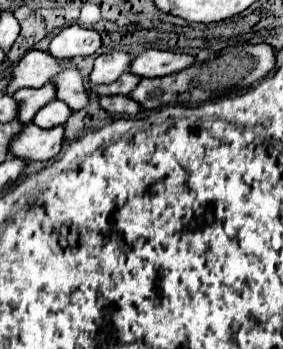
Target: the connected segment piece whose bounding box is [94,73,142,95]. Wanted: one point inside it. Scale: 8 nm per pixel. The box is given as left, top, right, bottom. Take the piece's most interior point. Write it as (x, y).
(126, 84)

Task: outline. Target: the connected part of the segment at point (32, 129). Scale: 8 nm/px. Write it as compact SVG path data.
M28 123L24 131L12 141L12 155L30 161L48 161L58 155L64 141L64 125L52 129L40 129Z

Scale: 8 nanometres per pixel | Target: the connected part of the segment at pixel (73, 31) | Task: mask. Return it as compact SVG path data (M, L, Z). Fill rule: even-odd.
M72 25L52 39L48 51L56 59L70 59L70 57L92 55L100 45L102 45L102 39L96 31L84 29L80 25Z

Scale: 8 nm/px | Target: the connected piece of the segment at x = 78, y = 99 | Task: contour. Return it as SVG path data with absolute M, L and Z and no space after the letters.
M70 67L70 69L62 71L62 73L56 75L52 81L54 81L56 87L58 87L56 99L66 101L74 111L84 109L84 107L90 103L88 91L86 91L86 87L84 87L84 81L86 81L86 79L82 79L78 67Z

